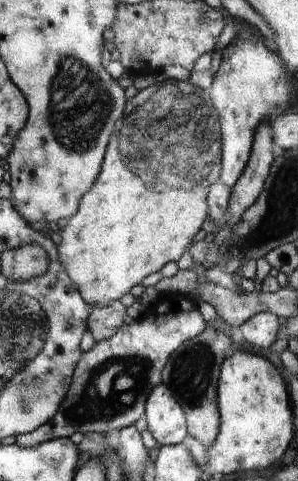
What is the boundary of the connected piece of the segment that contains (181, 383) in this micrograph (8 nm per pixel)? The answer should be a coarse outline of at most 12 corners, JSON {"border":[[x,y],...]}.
{"border":[[231,326],[176,348],[163,383],[207,449],[219,432],[217,380]]}

